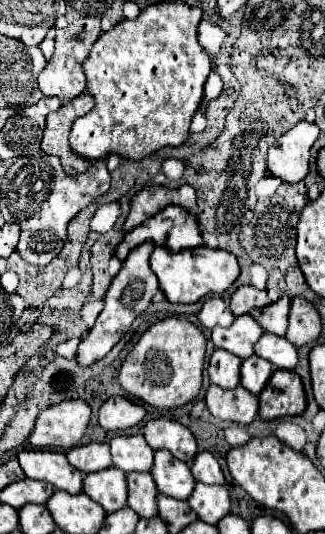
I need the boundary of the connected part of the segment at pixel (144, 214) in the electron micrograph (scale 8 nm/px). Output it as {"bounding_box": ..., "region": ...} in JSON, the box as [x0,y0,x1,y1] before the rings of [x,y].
{"bounding_box":[123,185,195,231],"region":[[[181,185],[181,189],[167,189],[167,187],[149,187],[133,195],[129,217],[123,225],[123,231],[131,231],[133,227],[141,225],[161,209],[169,205],[179,205],[187,211],[195,209],[195,191],[189,185]]]}

